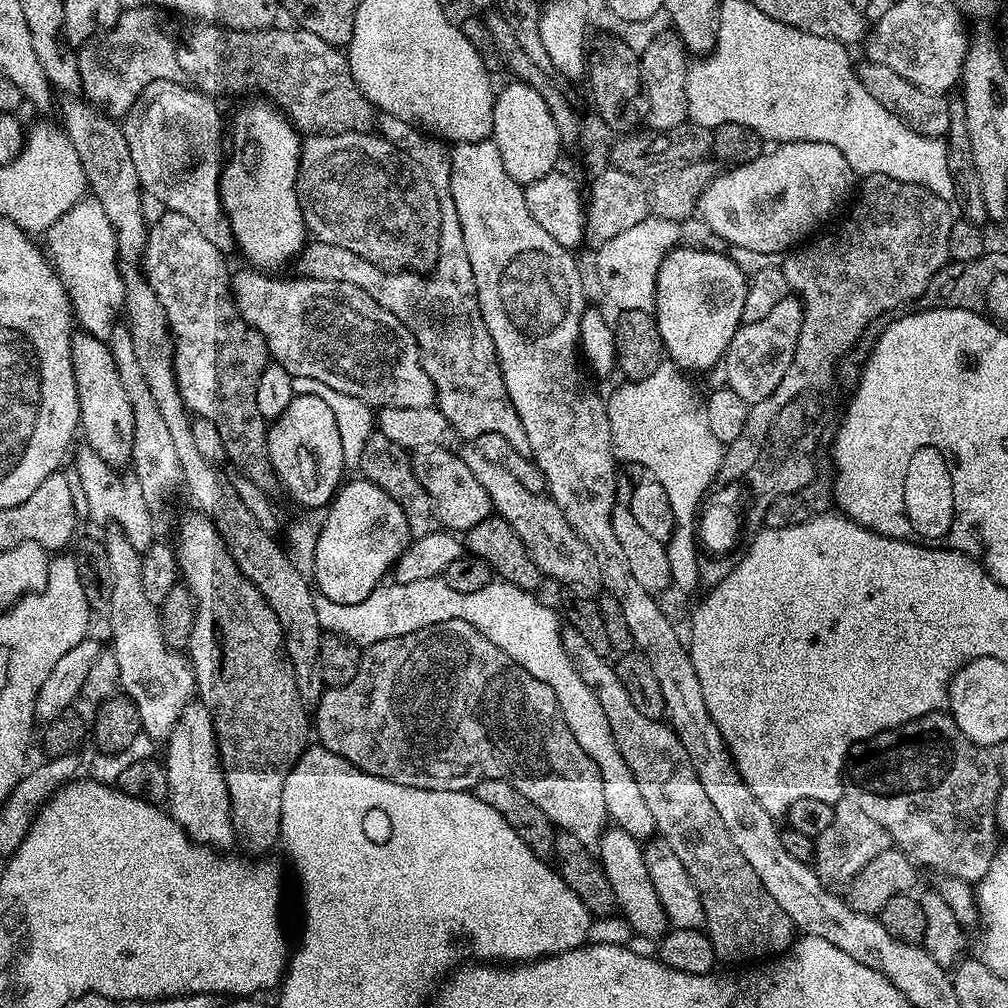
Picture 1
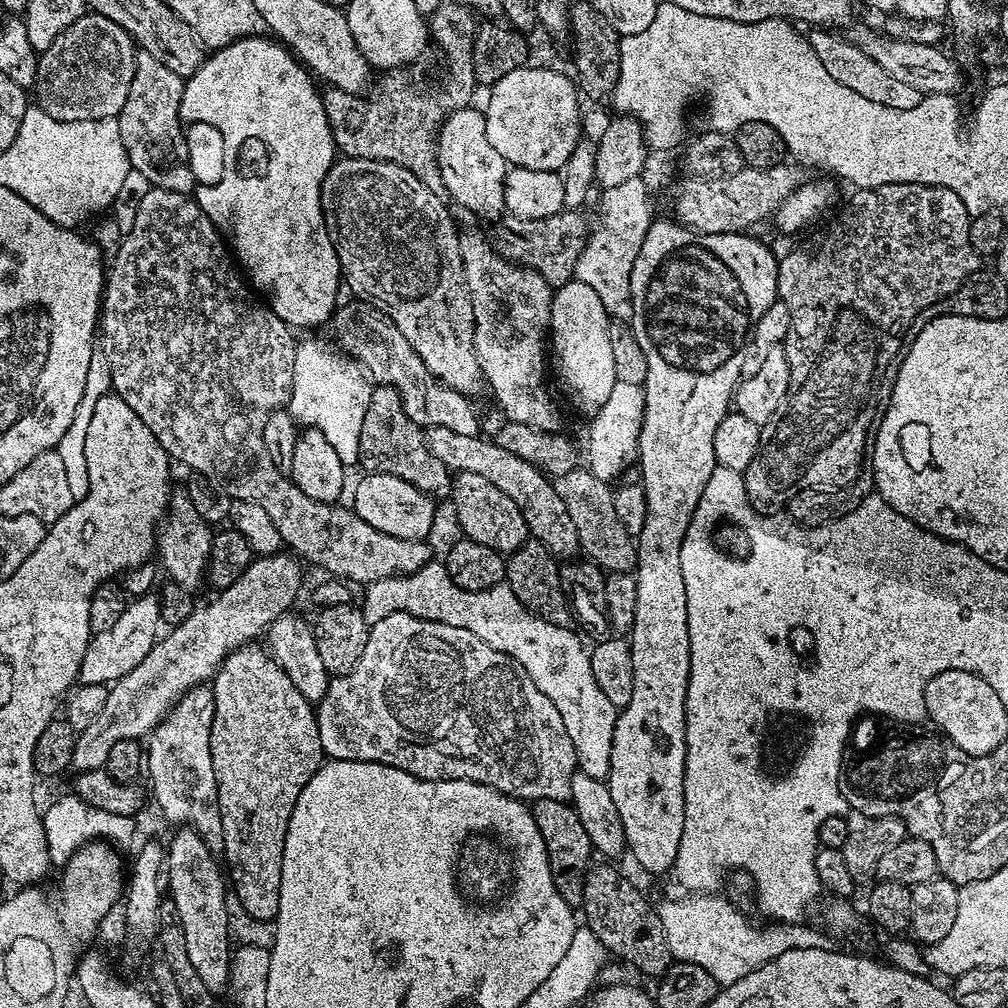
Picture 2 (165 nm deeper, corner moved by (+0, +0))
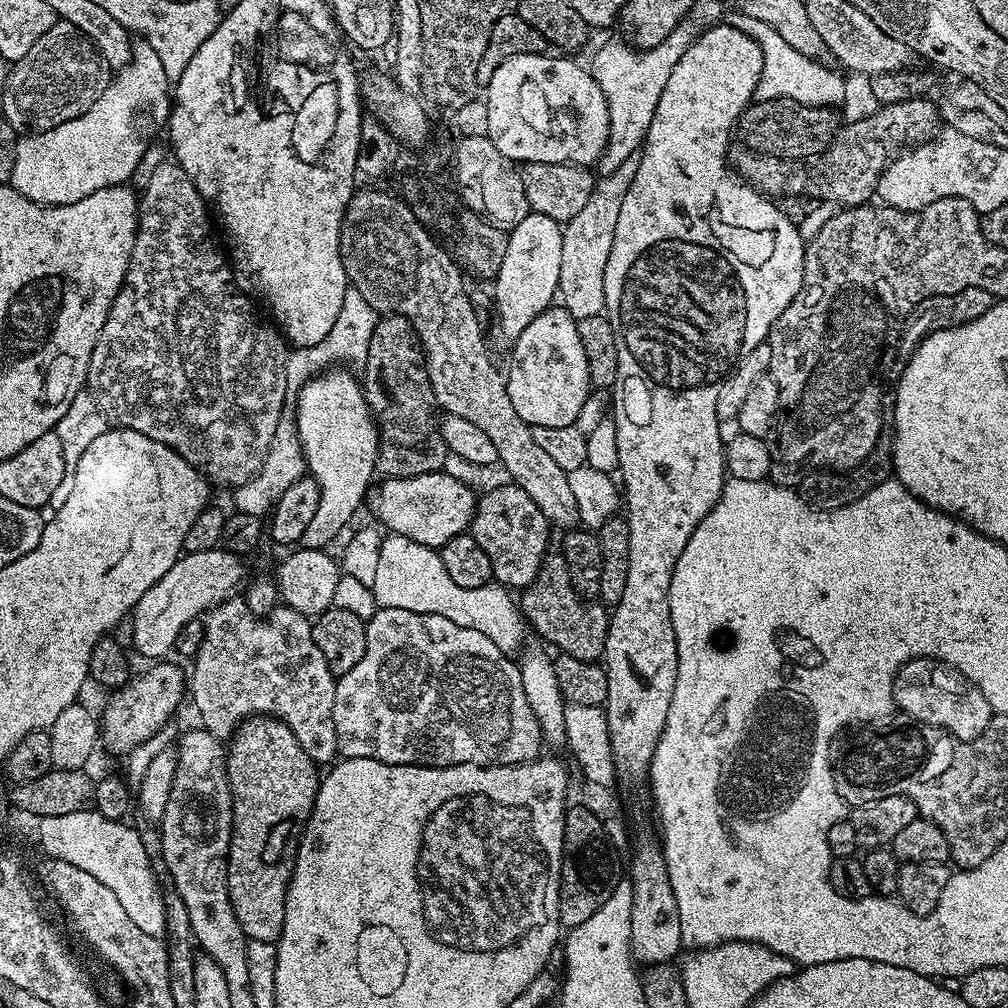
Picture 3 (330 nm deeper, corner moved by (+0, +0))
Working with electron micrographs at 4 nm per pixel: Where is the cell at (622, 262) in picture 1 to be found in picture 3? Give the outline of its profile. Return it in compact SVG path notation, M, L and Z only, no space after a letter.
M640 152L630 154L618 170L597 179L596 188L590 194L590 202L574 214L564 225L562 234L562 267L558 270L558 300L576 321L604 312L604 279L606 258L610 258L610 246L614 246L614 226L618 226L618 213L622 210L622 198L638 174Z

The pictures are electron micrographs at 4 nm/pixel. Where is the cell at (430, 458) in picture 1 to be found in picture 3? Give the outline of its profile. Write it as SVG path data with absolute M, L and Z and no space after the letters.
M504 482L501 488L492 488L477 499L470 533L490 558L493 581L509 590L523 590L538 578L538 570L549 555L548 528L550 521L538 510L534 498L516 484Z

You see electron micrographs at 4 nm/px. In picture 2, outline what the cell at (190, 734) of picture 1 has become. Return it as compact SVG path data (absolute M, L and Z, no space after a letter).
M176 830L176 832L172 836L172 841L166 844L166 892L167 895L172 900L174 906L177 907L177 918L180 921L182 926L182 930L185 932L185 946L186 952L189 954L190 963L194 966L194 969L197 970L198 975L202 978L203 985L206 986L207 990L215 993L220 994L224 988L227 989L230 984L230 947L228 948L228 904L224 901L224 888L226 892L226 876L225 873L222 871L221 865L218 863L216 865L216 860L214 857L213 849L208 847L208 843L202 839L198 833L193 832L191 830Z

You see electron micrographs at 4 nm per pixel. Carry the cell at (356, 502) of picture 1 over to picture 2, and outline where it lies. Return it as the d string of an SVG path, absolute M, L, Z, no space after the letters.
M369 472L363 478L365 480L357 486L350 501L362 522L394 538L422 540L429 535L427 532L432 528L433 501L426 493L389 472Z

